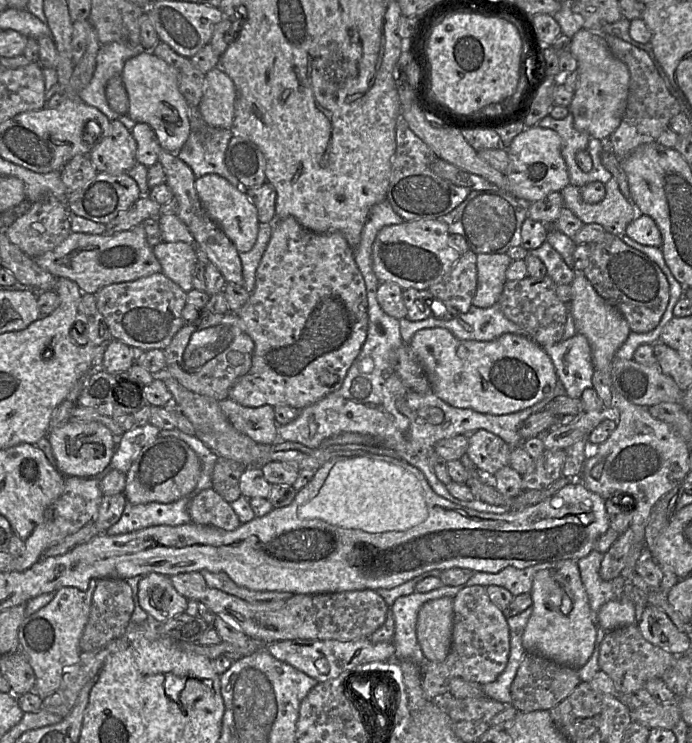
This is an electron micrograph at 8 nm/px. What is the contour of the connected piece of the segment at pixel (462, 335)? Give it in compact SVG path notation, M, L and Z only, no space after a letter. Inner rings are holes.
M499 303L489 308L472 305L467 313L458 313L451 320L434 316L421 321L408 318L399 320L404 344L409 344L414 334L426 328L445 328L460 340L492 341L505 333L526 336L524 331L503 314Z

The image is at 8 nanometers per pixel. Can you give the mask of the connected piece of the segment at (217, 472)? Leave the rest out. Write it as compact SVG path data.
M218 457L211 477L212 488L229 504L237 500L242 494L240 477L245 466L236 461Z

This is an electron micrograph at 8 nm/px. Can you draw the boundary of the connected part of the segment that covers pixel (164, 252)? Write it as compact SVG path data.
M162 241L152 248L161 264L161 272L185 292L192 290L193 270L200 260L197 247L185 242Z

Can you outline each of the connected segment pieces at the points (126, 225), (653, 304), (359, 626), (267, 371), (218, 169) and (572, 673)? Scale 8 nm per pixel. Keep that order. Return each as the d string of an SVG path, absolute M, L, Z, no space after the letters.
M142 195L127 210L121 212L115 219L106 224L106 234L130 230L146 219L157 218L160 209L161 205L149 195Z
M608 232L589 243L589 248L590 261L583 274L597 293L621 312L631 332L647 333L655 329L670 297L668 280L659 266L647 255Z
M199 571L169 576L175 589L188 600L204 603L215 614L221 615L251 639L269 645L294 639L351 641L367 638L385 622L390 607L375 590L352 590L326 594L298 594L287 600L250 603L219 589L211 588Z
M294 217L276 219L273 230L256 270L255 288L245 305L234 312L239 317L245 332L254 342L252 365L249 372L241 376L229 390L228 398L238 404L255 408L263 405L272 407L278 405L290 406L298 410L321 400L330 393L339 390L351 367L353 361L359 355L367 337L368 329L368 301L364 278L356 264L354 249L352 249L340 232L316 233L304 228Z
M202 127L204 130L191 130L189 138L177 152L177 157L193 171L196 179L208 174L225 178L234 187L241 188L239 180L231 174L225 164L225 152L233 129Z
M526 652L511 684L512 704L518 712L551 710L581 683L578 669L558 664L540 654Z

